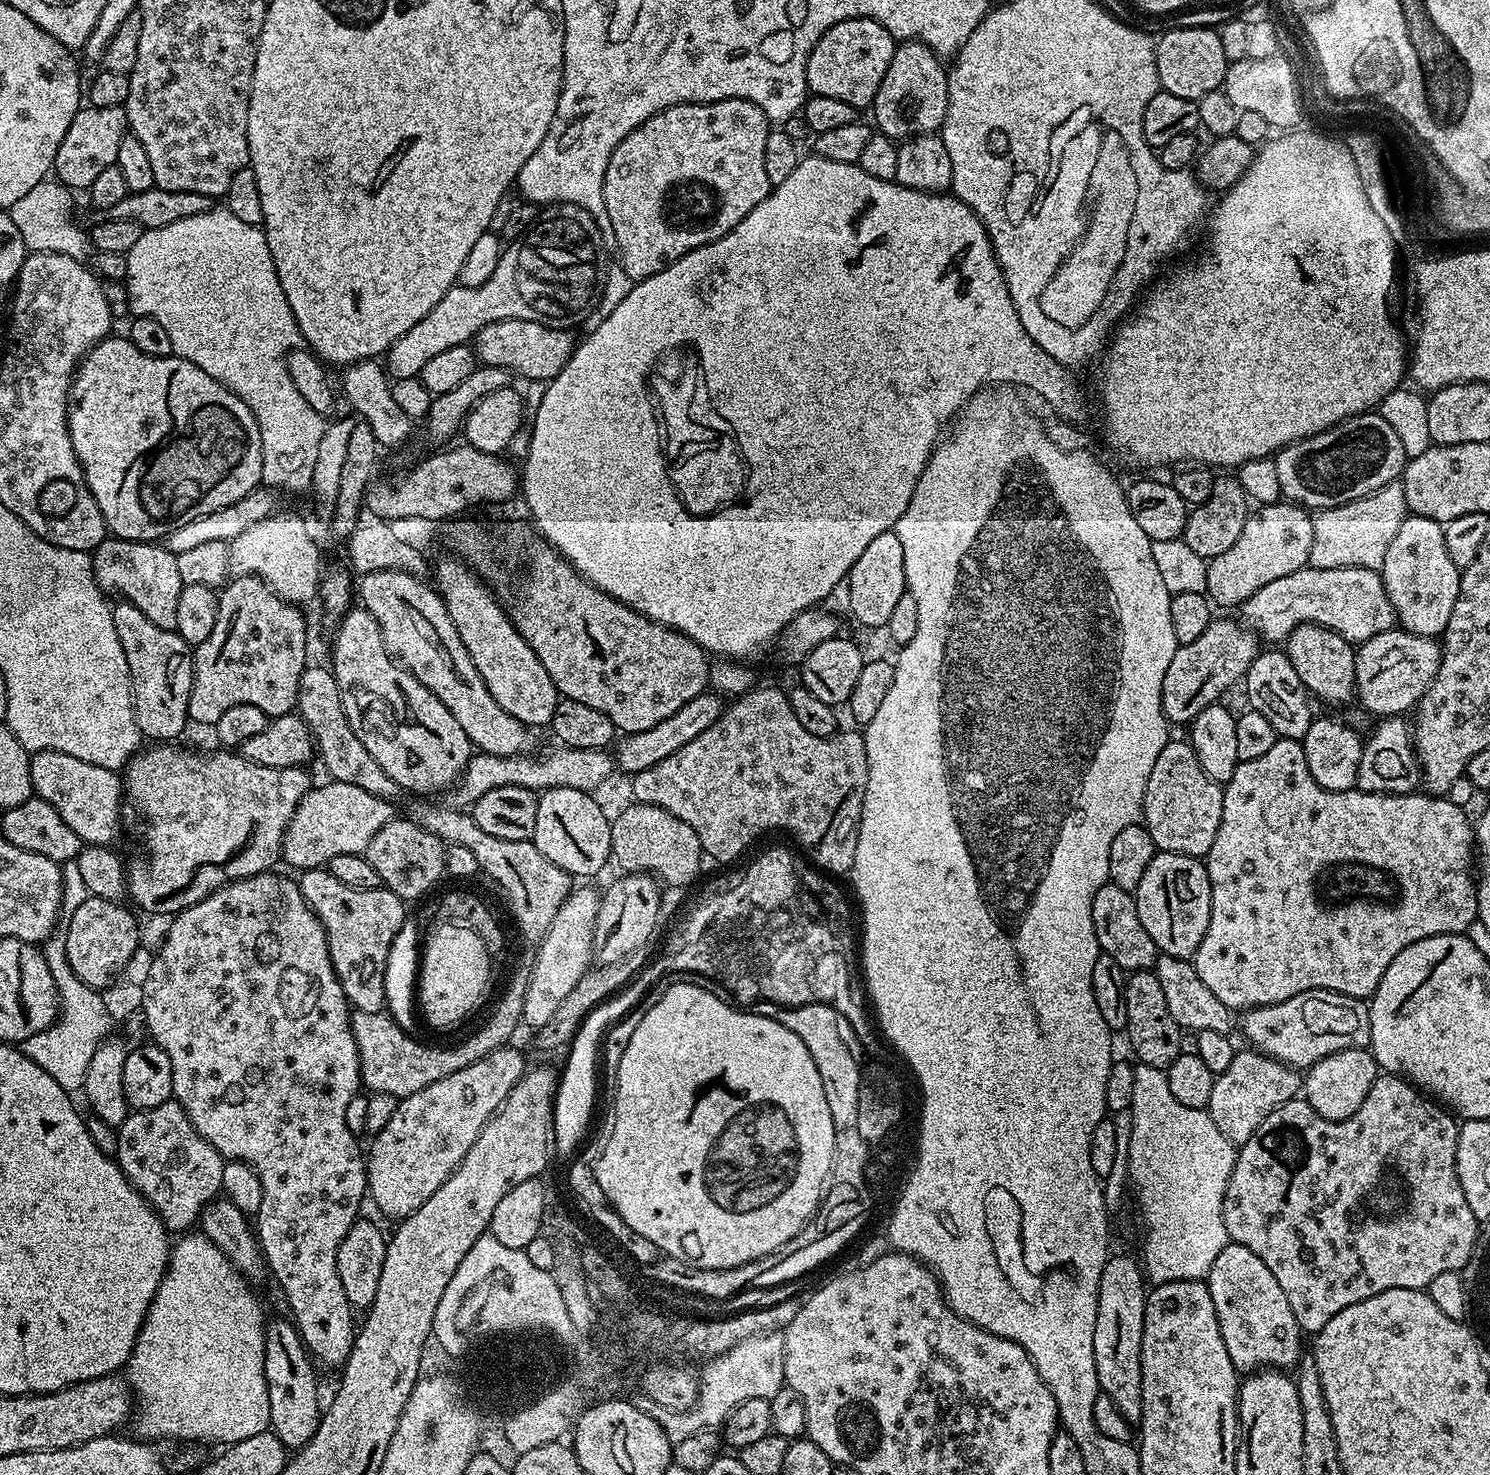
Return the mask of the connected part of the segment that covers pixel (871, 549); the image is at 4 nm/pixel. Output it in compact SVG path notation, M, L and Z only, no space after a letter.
M895 531L883 532L870 542L870 546L866 546L866 550L862 550L862 554L858 554L858 562L854 562L848 571L848 608L858 623L868 628L883 629L907 587L902 542L898 542Z

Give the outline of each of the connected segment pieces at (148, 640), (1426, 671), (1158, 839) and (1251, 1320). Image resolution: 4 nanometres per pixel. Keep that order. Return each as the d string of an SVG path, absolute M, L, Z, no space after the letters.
M120 600L112 604L112 617L114 630L118 630L118 642L122 642L122 650L126 650L126 666L130 666L130 682L132 683L132 705L134 718L138 722L141 737L152 742L172 742L175 736L184 732L184 727L189 727L188 703L192 689L192 673L194 671L194 652L190 645L180 635L162 626L154 626L138 606L129 600Z
M1403 630L1374 634L1374 638L1356 648L1356 700L1359 707L1376 718L1411 713L1438 674L1441 651L1441 645L1431 636Z
M1172 738L1166 746L1162 746L1162 754L1158 754L1158 759L1154 761L1154 770L1150 770L1150 778L1146 782L1144 791L1142 823L1159 851L1204 858L1207 857L1210 846L1214 846L1214 838L1222 822L1223 801L1223 787L1212 781L1204 773L1202 766L1198 766L1198 758L1194 754L1191 743L1187 739Z
M1229 1242L1215 1259L1206 1283L1210 1298L1214 1298L1214 1310L1218 1314L1222 1342L1226 1342L1226 1354L1230 1354L1236 1369L1292 1370L1299 1365L1302 1333L1294 1318L1294 1310L1290 1310L1286 1293L1258 1254L1246 1250L1246 1246Z

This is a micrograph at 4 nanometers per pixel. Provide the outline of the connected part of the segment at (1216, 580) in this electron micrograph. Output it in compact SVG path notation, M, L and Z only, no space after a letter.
M1291 502L1257 507L1249 515L1246 526L1242 526L1238 542L1226 554L1218 554L1218 558L1208 561L1206 595L1209 601L1216 606L1239 609L1262 586L1277 578L1286 578L1294 570L1309 567L1310 546L1314 546L1314 526L1309 509Z

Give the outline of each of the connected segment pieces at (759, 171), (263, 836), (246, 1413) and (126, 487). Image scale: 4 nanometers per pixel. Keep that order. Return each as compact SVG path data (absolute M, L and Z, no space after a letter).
M730 98L729 100L719 100L709 104L679 104L670 106L658 114L654 114L642 126L638 126L610 154L610 162L606 166L606 178L604 179L604 205L606 214L610 218L612 227L611 239L616 240L616 248L620 251L618 262L626 270L626 274L633 282L639 282L658 274L666 266L670 266L678 258L685 256L690 250L698 246L706 246L734 230L754 206L767 198L774 185L766 178L766 138L770 131L770 121L757 104L749 100L740 100L739 98Z
M148 746L143 750L137 751L136 755L128 761L122 772L122 800L126 805L126 816L138 823L144 824L144 860L136 860L127 865L126 877L127 895L132 900L131 903L137 909L141 908L144 912L153 912L156 916L165 916L171 918L177 912L186 910L190 906L194 906L198 902L202 902L202 898L206 898L212 892L217 892L226 884L231 884L234 880L245 880L251 876L257 876L263 872L269 871L273 867L275 860L281 859L282 853L280 847L284 841L284 835L288 829L290 818L294 818L294 810L298 806L298 802L302 802L302 798L314 786L314 780L307 776L304 768L271 768L270 766L258 766L254 762L250 762L245 756L237 754L232 750L220 750L224 752L187 752L184 748L172 748L176 746Z
M203 1234L185 1235L175 1241L168 1257L168 1268L164 1272L162 1282L150 1302L150 1310L140 1327L134 1350L130 1354L126 1365L126 1383L132 1390L134 1397L134 1424L136 1420L137 1437L148 1442L161 1442L160 1440L197 1440L200 1444L220 1444L227 1446L237 1444L246 1438L254 1438L254 1434L262 1434L270 1428L270 1398L268 1397L268 1383L264 1373L264 1330L266 1315L260 1309L260 1300L252 1293L249 1281L233 1264L210 1242Z
M109 334L100 340L81 360L75 376L72 378L72 393L68 396L68 429L70 442L74 446L74 454L84 471L86 486L98 502L98 510L102 510L104 527L117 540L163 541L178 526L186 526L186 522L194 522L194 518L202 518L202 514L214 514L214 510L222 510L222 506L230 506L230 502L238 502L238 498L246 498L246 494L256 491L262 484L262 434L258 430L258 422L242 402L226 386L214 382L206 370L198 370L194 362L186 362L178 355L166 358L150 358L150 354L142 354L134 342L123 335Z

